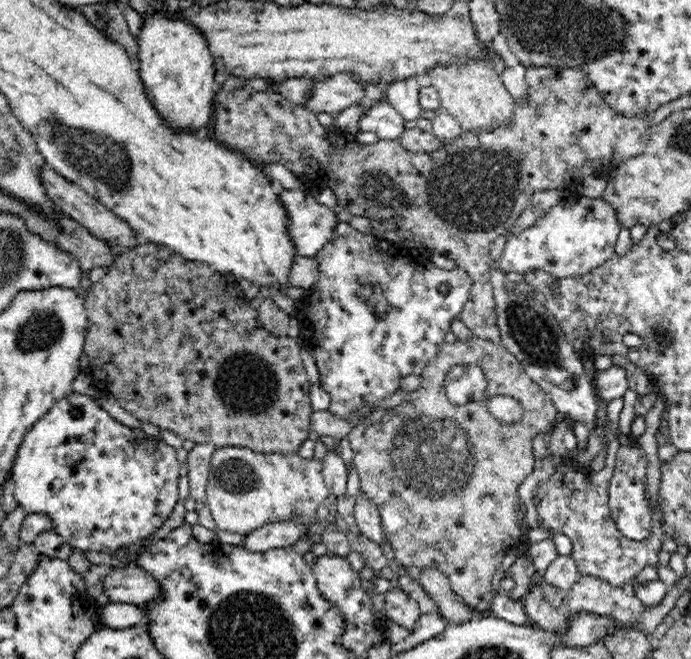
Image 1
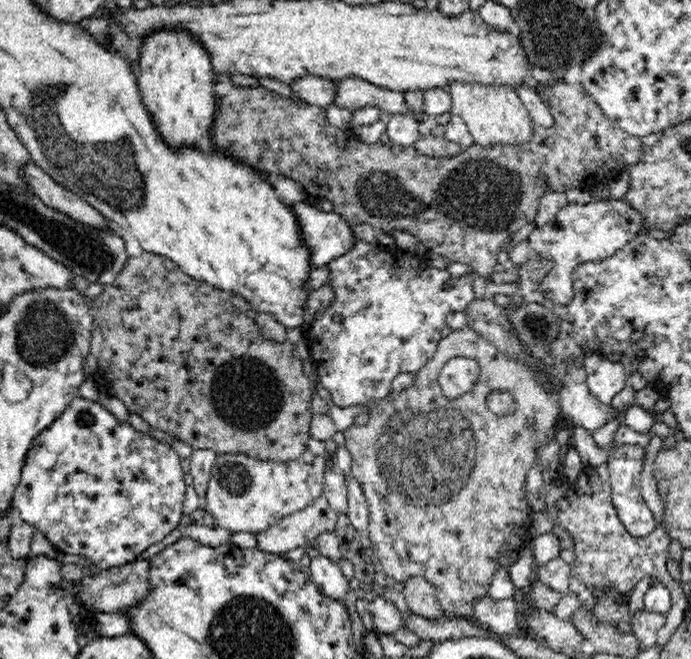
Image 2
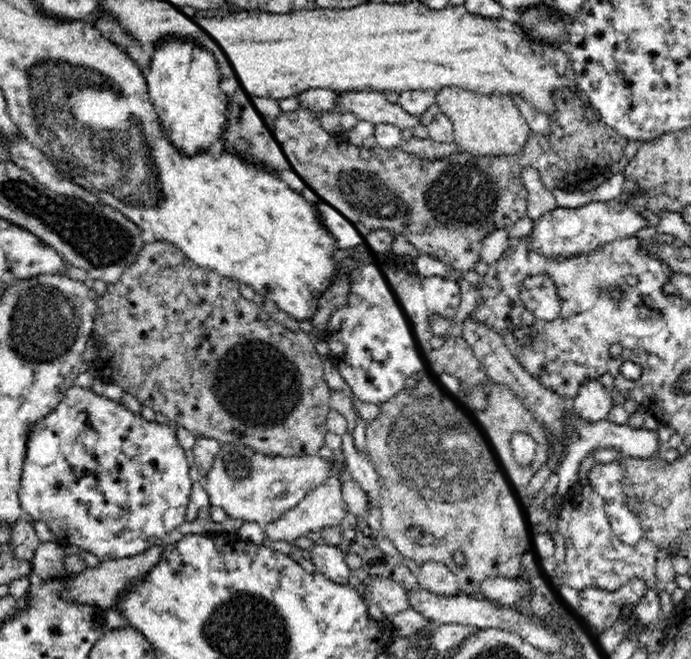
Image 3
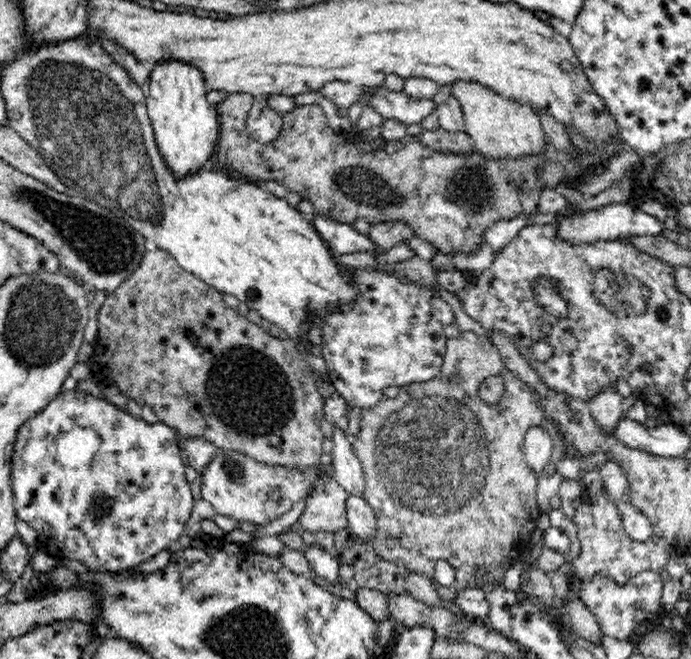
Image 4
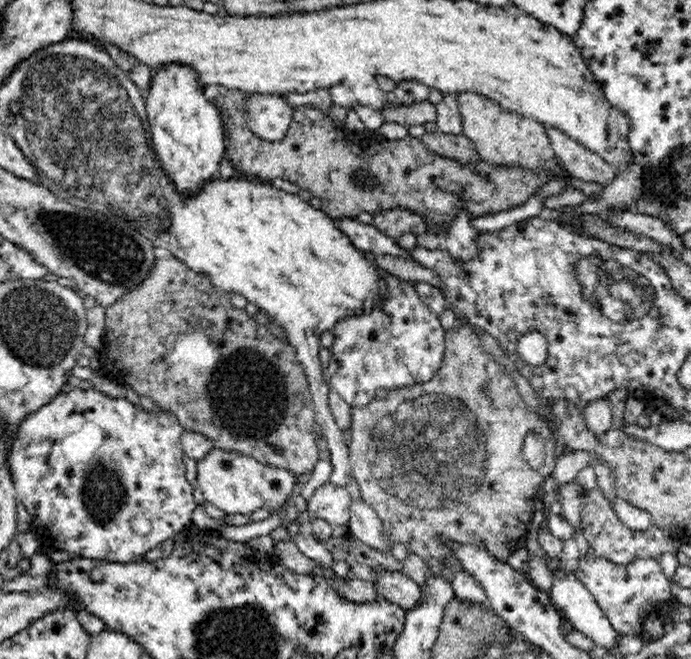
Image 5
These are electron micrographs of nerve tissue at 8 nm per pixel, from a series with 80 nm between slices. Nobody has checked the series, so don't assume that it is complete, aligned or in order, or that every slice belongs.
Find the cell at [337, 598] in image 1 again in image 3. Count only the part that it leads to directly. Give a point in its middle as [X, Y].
[329, 560]

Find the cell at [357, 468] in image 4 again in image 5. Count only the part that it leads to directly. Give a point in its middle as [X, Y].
[250, 239]

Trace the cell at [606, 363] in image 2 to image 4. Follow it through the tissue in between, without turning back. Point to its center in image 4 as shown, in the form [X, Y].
[607, 410]

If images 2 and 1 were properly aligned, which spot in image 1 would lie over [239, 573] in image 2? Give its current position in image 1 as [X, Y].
[234, 570]

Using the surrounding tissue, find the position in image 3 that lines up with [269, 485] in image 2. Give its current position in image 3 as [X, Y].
[275, 476]

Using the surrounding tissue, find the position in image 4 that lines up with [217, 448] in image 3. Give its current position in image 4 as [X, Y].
[212, 454]

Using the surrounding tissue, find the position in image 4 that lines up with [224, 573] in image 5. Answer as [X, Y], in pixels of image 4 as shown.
[225, 578]

